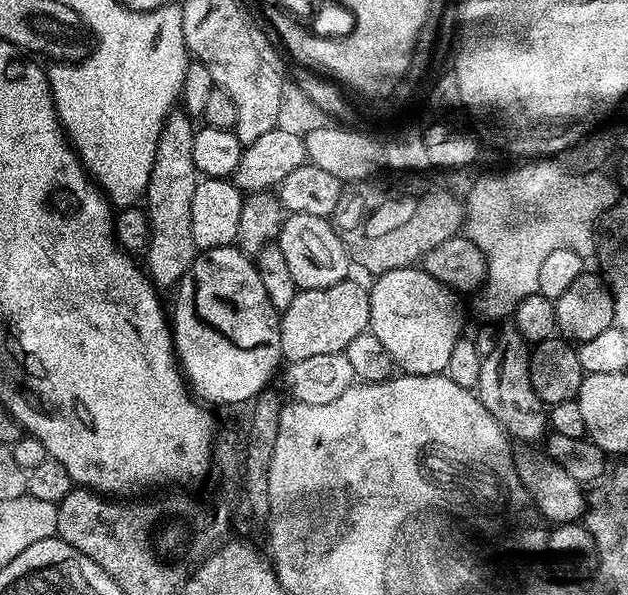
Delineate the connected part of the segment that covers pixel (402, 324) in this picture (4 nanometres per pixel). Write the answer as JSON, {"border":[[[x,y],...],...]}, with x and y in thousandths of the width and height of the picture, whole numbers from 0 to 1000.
{"border":[[[670,449],[632,450],[618,454],[588,479],[589,548],[586,556],[611,580],[611,588],[624,595],[629,613],[650,632],[696,632],[709,627],[720,598],[720,585],[737,563],[736,531],[729,526],[725,492],[709,484],[694,467],[674,457]]]}

